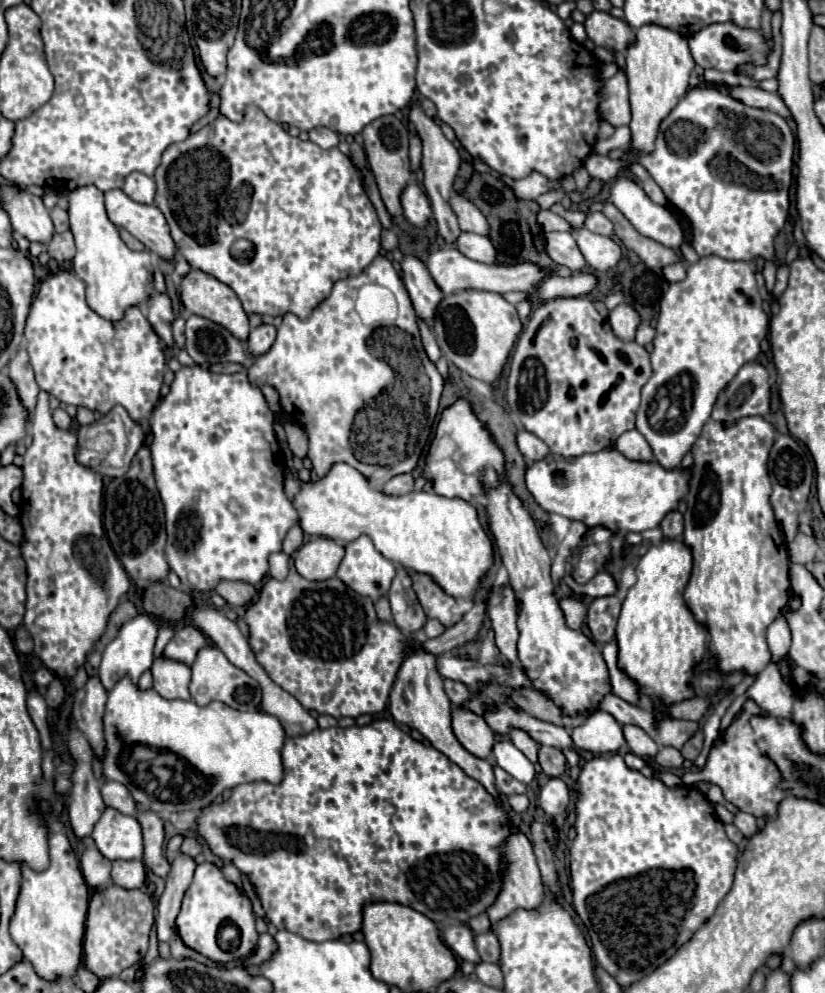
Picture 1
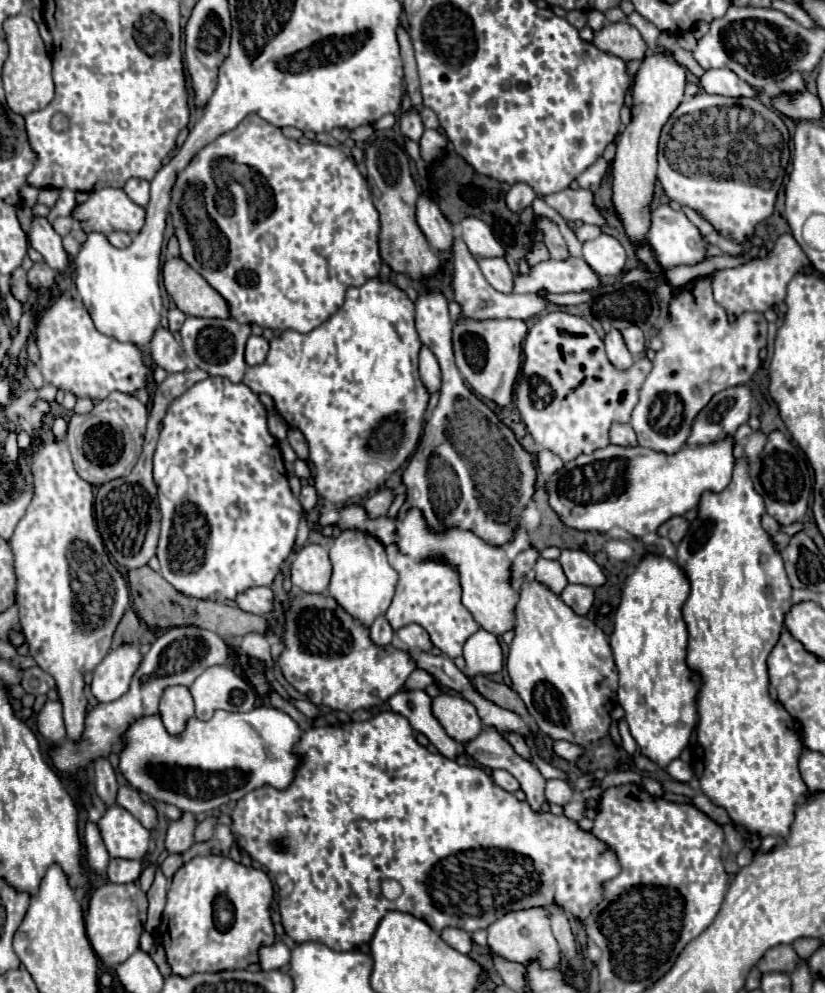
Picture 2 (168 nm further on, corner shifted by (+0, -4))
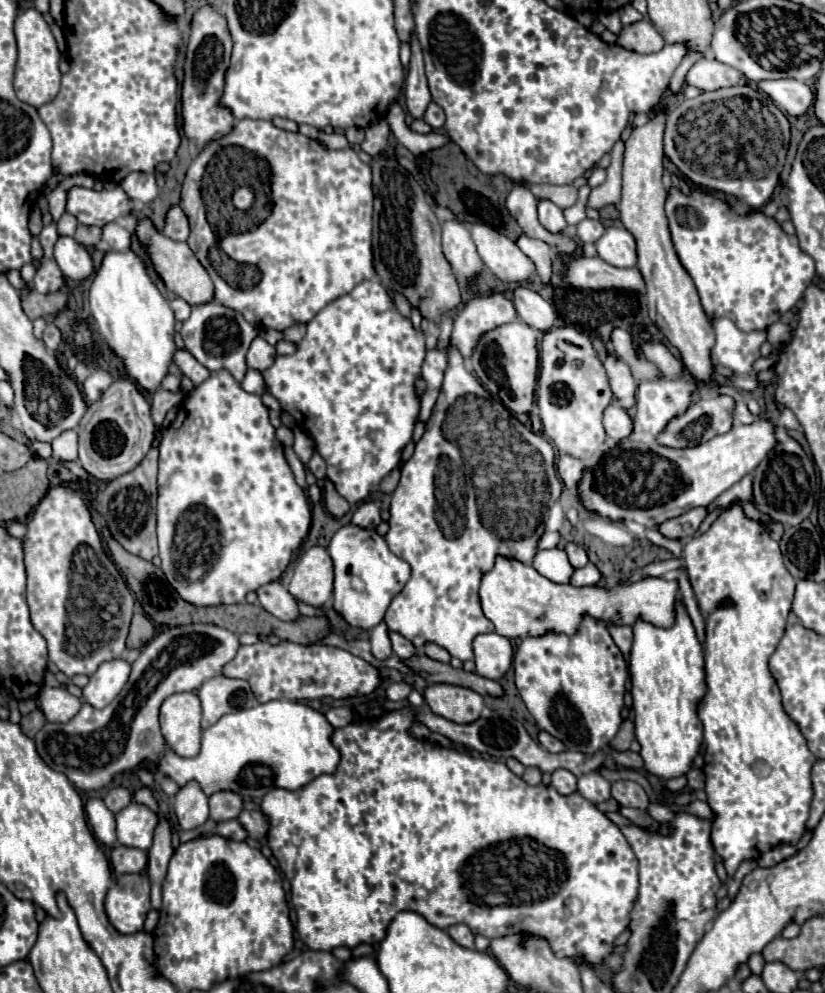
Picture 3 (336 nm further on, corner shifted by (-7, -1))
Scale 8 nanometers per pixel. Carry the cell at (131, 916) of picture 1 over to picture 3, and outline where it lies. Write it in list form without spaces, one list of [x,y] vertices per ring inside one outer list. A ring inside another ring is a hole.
[[[118,875],[106,893],[104,909],[118,933],[132,935],[142,931],[146,915],[152,909],[148,875]]]

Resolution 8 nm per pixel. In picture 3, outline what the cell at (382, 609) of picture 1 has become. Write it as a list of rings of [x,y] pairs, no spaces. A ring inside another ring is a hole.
[[[384,621],[370,631],[370,643],[372,643],[372,655],[378,661],[386,661],[392,655],[392,643],[390,643],[388,627]]]

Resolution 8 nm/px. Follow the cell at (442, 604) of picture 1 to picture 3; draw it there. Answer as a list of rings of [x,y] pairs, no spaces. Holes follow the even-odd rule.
[[[450,341],[446,345],[446,355],[448,369],[444,375],[444,389],[440,389],[426,431],[416,443],[410,461],[404,463],[402,479],[392,493],[386,543],[394,555],[410,563],[412,577],[400,595],[394,597],[384,621],[390,631],[404,635],[416,649],[432,641],[460,661],[468,661],[472,659],[472,637],[492,631],[492,623],[484,617],[476,597],[480,573],[492,567],[496,553],[524,563],[532,561],[536,543],[544,531],[540,523],[542,511],[548,497],[552,497],[552,487],[560,487],[560,481],[554,467],[554,447],[514,419],[502,401],[490,395],[468,373],[462,353]]]

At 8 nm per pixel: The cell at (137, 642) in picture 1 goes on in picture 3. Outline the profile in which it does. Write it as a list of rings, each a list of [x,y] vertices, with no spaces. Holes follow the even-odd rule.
[[[124,657],[102,663],[98,671],[90,677],[88,685],[82,689],[84,699],[92,707],[98,707],[98,709],[106,707],[126,685],[130,671],[132,671],[132,665]]]

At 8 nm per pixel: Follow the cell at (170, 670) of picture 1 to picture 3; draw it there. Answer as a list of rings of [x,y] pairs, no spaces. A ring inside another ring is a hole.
[[[174,693],[160,707],[162,735],[180,757],[200,751],[200,699],[194,693]]]

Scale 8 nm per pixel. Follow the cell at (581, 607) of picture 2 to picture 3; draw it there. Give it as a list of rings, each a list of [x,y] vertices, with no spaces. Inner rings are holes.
[[[588,563],[584,569],[576,569],[570,579],[570,585],[574,587],[592,587],[598,583],[600,583],[600,571],[596,569],[594,563]]]

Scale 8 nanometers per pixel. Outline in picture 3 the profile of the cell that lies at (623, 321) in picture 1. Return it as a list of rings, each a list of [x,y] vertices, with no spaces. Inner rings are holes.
[[[608,355],[604,361],[608,369],[608,379],[612,385],[612,393],[616,393],[616,403],[624,409],[634,405],[634,393],[636,393],[636,379],[630,371],[630,367],[618,359],[616,355]]]

